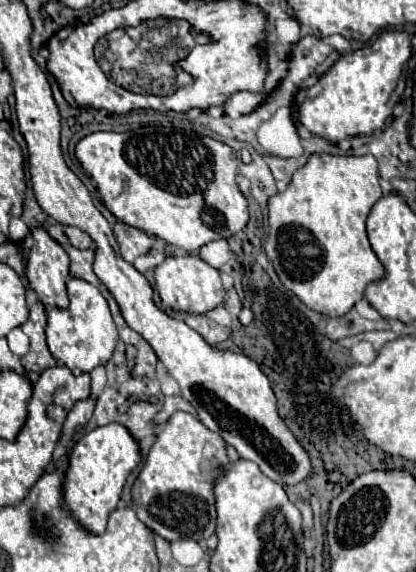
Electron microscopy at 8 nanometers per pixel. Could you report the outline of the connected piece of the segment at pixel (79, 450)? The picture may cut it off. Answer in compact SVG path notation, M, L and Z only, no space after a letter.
M105 424L87 434L83 434L71 454L69 454L69 468L65 472L65 504L73 512L75 520L83 524L87 530L101 534L107 528L107 518L121 498L121 490L129 472L141 462L139 444L135 444L135 436L123 428L123 424Z

